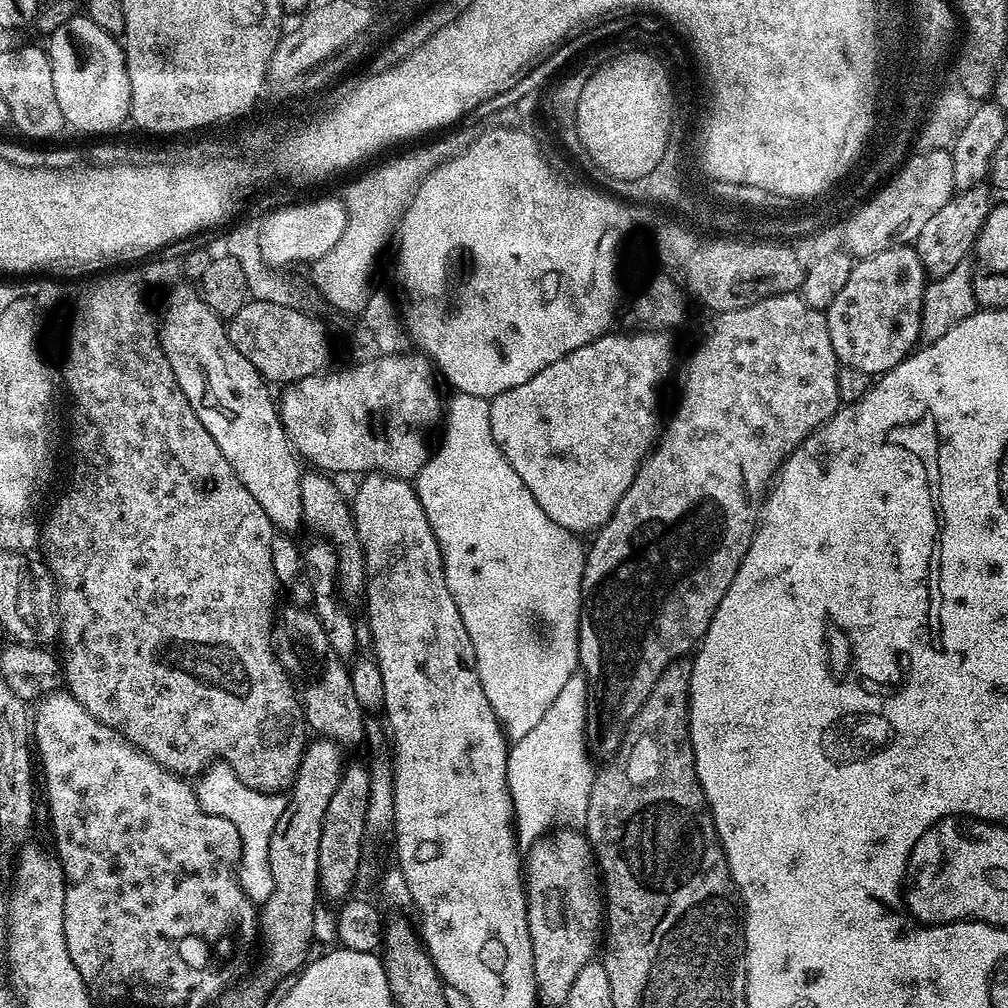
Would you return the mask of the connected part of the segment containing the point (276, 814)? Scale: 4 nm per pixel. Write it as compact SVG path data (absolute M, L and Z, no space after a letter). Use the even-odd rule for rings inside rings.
M223 762L215 763L208 771L195 781L196 797L206 810L206 814L214 814L218 818L226 818L238 830L240 839L240 862L238 879L240 888L252 903L262 906L270 898L274 890L274 878L270 874L268 851L270 850L270 834L274 834L274 825L282 818L285 797L271 792L259 792L246 786L234 774L234 770Z

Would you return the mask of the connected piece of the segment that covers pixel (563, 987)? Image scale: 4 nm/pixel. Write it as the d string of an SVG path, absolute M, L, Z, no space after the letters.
M560 826L555 830L549 831L547 834L534 841L526 852L526 895L528 897L528 929L530 930L530 942L532 943L532 969L536 978L536 989L539 997L548 1004L558 1004L564 1006L570 994L571 987L574 986L574 980L581 973L582 968L594 960L598 952L598 945L602 940L602 921L606 916L606 904L602 899L602 877L598 871L597 865L594 863L592 855L592 846L588 842L587 836L583 831L576 830L571 832L571 827Z

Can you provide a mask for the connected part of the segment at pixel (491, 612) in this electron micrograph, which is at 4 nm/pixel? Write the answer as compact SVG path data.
M465 392L453 397L452 406L446 410L444 441L437 448L435 445L428 463L414 477L414 487L440 547L446 582L454 598L454 606L458 606L462 626L466 628L466 634L470 636L470 642L474 646L476 673L480 675L482 690L486 690L486 698L500 721L505 737L515 742L534 730L534 725L542 719L542 714L550 710L550 702L558 698L562 686L566 686L571 676L577 675L580 644L574 644L572 632L552 634L548 640L550 644L536 644L532 634L514 634L514 630L518 630L522 622L516 614L514 628L514 574L502 574L498 570L496 576L496 534L504 530L506 538L514 544L512 552L518 552L526 532L532 532L532 512L538 514L538 502L534 502L534 494L526 490L526 482L518 478L514 466L506 462L502 450L494 442L494 434L490 430L489 401L483 396L471 396Z

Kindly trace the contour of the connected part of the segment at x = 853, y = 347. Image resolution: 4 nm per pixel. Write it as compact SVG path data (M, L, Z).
M897 246L857 259L850 270L850 278L846 278L846 286L838 290L832 305L826 309L830 342L834 346L837 361L843 367L869 374L883 374L901 364L920 340L920 315L925 287L924 268L916 257L915 247Z

